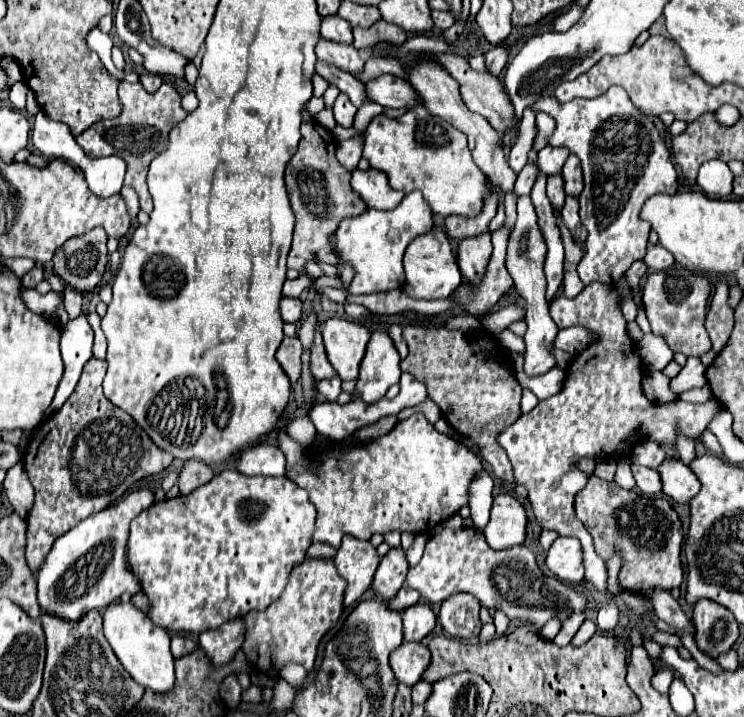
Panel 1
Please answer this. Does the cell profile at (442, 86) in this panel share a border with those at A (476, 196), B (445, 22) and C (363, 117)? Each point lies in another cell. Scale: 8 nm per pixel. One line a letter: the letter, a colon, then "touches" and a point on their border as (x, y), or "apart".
A: touches (459, 131)
B: apart
C: apart

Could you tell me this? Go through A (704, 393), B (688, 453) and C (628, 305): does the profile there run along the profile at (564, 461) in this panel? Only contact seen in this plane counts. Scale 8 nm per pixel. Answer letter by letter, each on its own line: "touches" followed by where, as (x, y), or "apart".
A: touches (693, 402)
B: touches (687, 436)
C: touches (621, 311)

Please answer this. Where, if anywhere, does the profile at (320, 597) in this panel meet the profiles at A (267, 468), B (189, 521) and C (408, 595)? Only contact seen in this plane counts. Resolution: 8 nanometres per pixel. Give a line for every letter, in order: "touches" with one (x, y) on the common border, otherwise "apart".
A: apart
B: touches (281, 592)
C: apart

